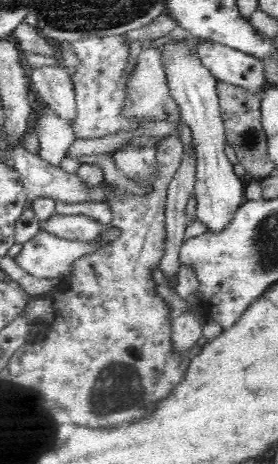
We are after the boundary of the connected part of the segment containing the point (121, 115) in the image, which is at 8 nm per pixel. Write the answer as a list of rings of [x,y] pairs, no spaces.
[[[126,33],[117,36],[79,38],[70,42],[73,52],[79,58],[79,68],[72,72],[72,81],[75,97],[75,114],[71,127],[79,139],[103,139],[107,136],[126,135],[132,132],[131,137],[124,139],[124,144],[119,149],[107,155],[112,158],[119,151],[127,148],[157,148],[162,143],[163,137],[159,135],[144,134],[139,136],[139,131],[147,124],[159,122],[157,117],[137,118],[131,117],[126,108],[133,103],[130,96],[130,76],[134,68],[127,70],[129,62],[129,36]]]

